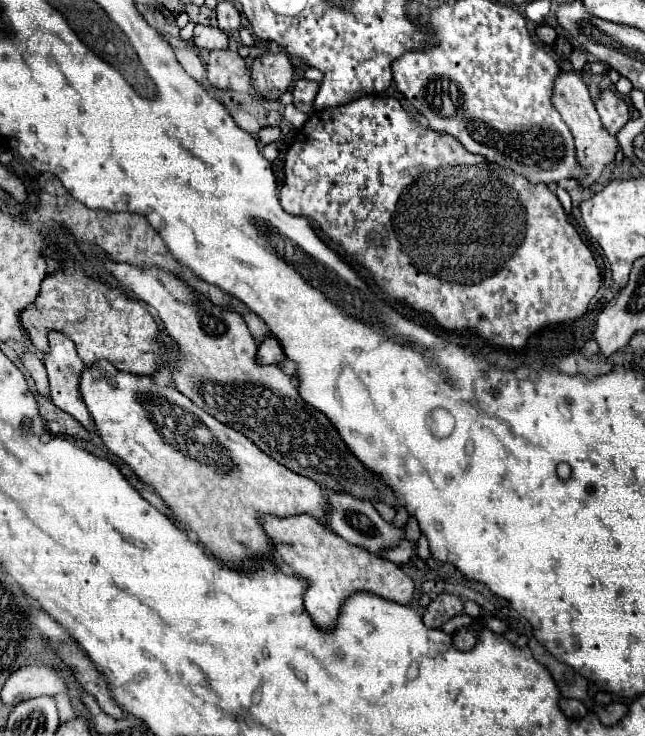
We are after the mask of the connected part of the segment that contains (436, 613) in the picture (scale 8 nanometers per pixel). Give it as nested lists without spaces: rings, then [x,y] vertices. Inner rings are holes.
[[[439,594],[423,612],[425,626],[441,628],[455,614],[463,614],[463,598],[457,594]]]

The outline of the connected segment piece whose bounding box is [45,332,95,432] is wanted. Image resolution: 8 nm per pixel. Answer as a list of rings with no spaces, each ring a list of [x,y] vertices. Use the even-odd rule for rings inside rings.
[[[51,332],[49,334],[49,354],[45,356],[45,368],[47,368],[47,374],[49,374],[49,388],[51,388],[51,402],[61,408],[63,412],[71,414],[75,420],[79,420],[89,432],[95,432],[95,426],[93,426],[93,418],[81,398],[81,390],[79,390],[79,382],[81,382],[81,374],[85,370],[81,358],[77,356],[77,350],[75,350],[75,344],[59,334],[59,332]]]

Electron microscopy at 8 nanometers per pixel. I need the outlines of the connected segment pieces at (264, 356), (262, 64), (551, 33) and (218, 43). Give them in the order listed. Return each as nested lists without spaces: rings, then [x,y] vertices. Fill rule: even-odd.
[[[267,336],[267,338],[259,344],[257,362],[259,362],[259,364],[279,364],[281,360],[285,360],[285,352],[283,352],[281,344],[279,344],[273,336]]]
[[[281,48],[277,54],[267,52],[259,58],[259,64],[253,60],[251,64],[251,84],[253,88],[267,100],[277,100],[281,94],[289,90],[293,82],[293,66],[291,60]]]
[[[541,24],[541,26],[537,28],[537,38],[539,38],[543,44],[555,44],[555,40],[557,40],[557,34],[555,34],[555,30],[553,30],[551,26],[547,26],[547,24]]]
[[[197,24],[193,34],[193,44],[201,50],[221,50],[229,46],[229,36],[219,28]]]

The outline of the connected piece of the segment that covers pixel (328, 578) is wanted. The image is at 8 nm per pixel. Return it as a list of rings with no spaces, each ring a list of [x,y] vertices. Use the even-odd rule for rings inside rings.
[[[307,514],[301,516],[289,516],[289,518],[261,518],[267,534],[271,536],[271,542],[275,544],[275,550],[279,558],[293,568],[293,574],[297,578],[303,578],[307,582],[303,600],[305,610],[309,612],[315,626],[323,632],[333,632],[335,622],[339,618],[341,606],[345,600],[357,592],[375,594],[379,598],[397,602],[397,604],[411,604],[415,584],[413,580],[397,566],[391,564],[385,558],[373,556],[365,552],[359,546],[353,546],[345,542],[341,536],[337,536],[327,526],[319,524]]]

